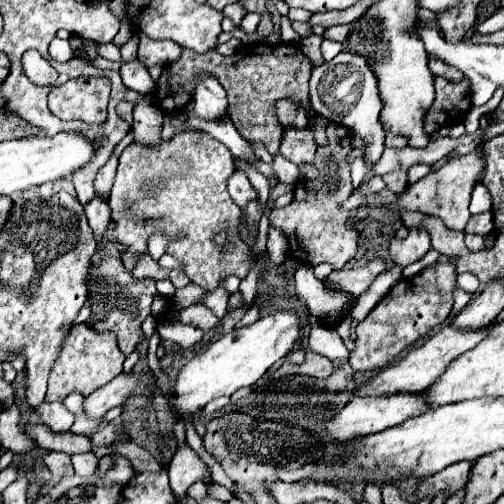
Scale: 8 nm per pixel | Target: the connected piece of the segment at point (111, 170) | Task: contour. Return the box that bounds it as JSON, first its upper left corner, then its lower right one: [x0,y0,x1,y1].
[95,155,117,199]

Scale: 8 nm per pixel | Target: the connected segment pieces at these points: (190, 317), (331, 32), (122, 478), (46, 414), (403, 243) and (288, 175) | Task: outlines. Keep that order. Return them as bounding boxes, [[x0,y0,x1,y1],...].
[[179,305,219,331],[323,24,353,43],[105,455,131,485],[37,403,75,433],[389,229,431,267],[273,153,299,185]]

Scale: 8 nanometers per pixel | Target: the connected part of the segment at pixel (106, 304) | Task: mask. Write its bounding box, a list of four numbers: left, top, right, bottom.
[87,257,157,355]

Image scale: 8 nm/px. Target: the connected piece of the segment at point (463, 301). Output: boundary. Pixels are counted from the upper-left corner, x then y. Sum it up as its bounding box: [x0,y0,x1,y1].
[451,287,472,316]

